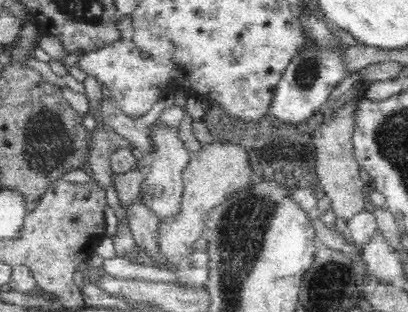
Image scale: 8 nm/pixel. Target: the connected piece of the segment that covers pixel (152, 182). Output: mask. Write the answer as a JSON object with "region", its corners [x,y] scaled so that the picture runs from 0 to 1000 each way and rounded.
{"region":[[[392,378],[363,413],[370,442],[373,490],[365,513],[368,561],[346,593],[350,647],[397,702],[436,689],[451,599],[449,558],[471,516],[468,484],[441,446],[441,407],[407,404]]]}

